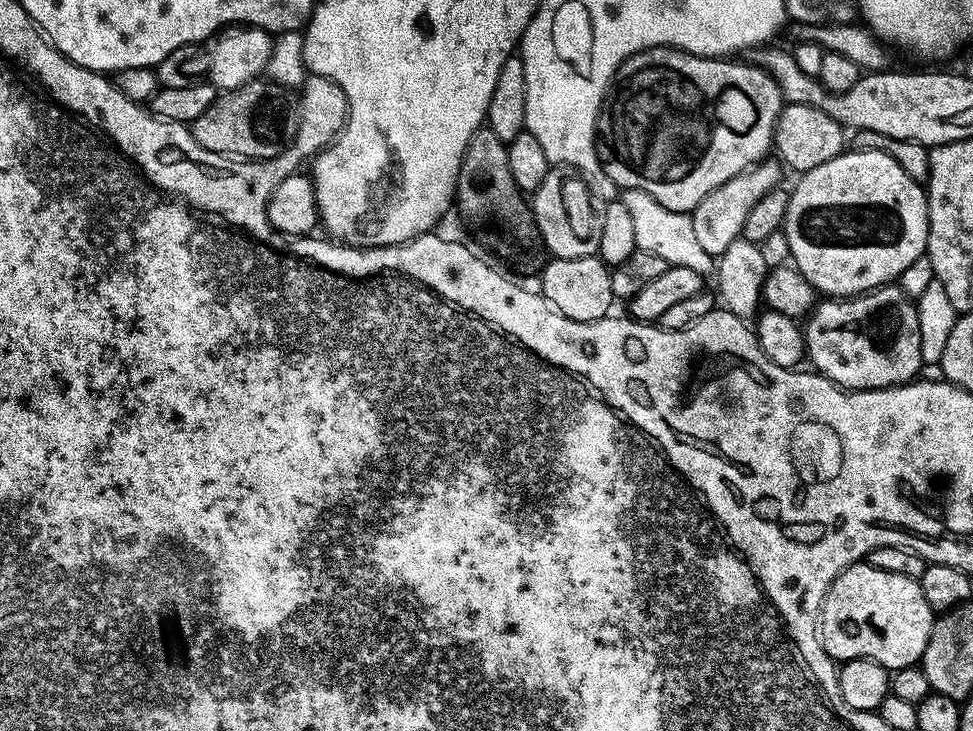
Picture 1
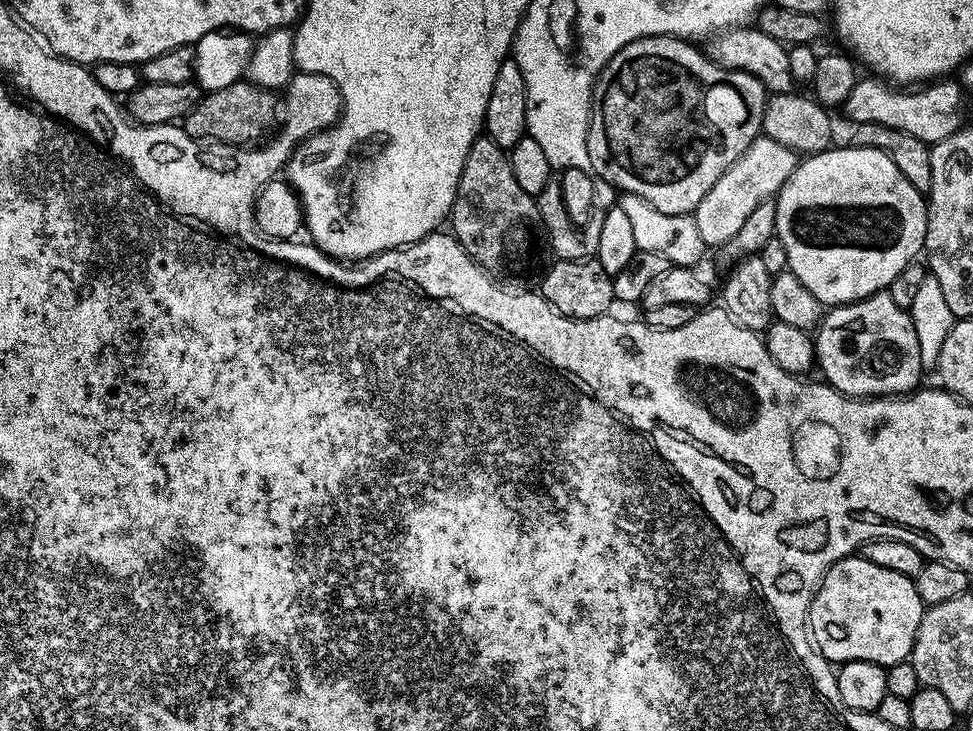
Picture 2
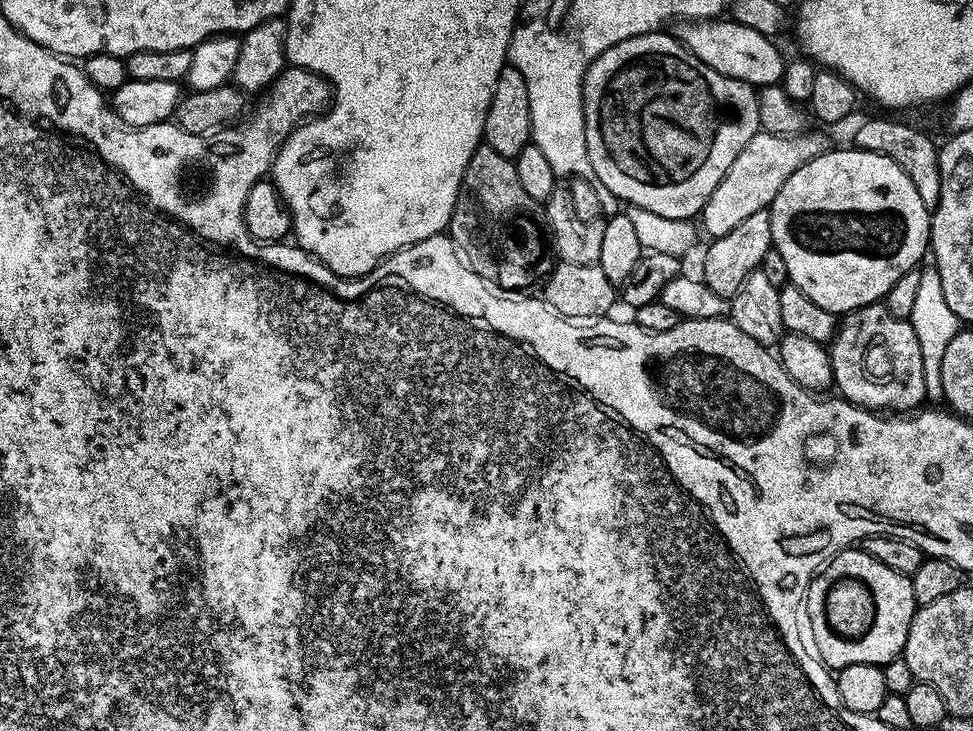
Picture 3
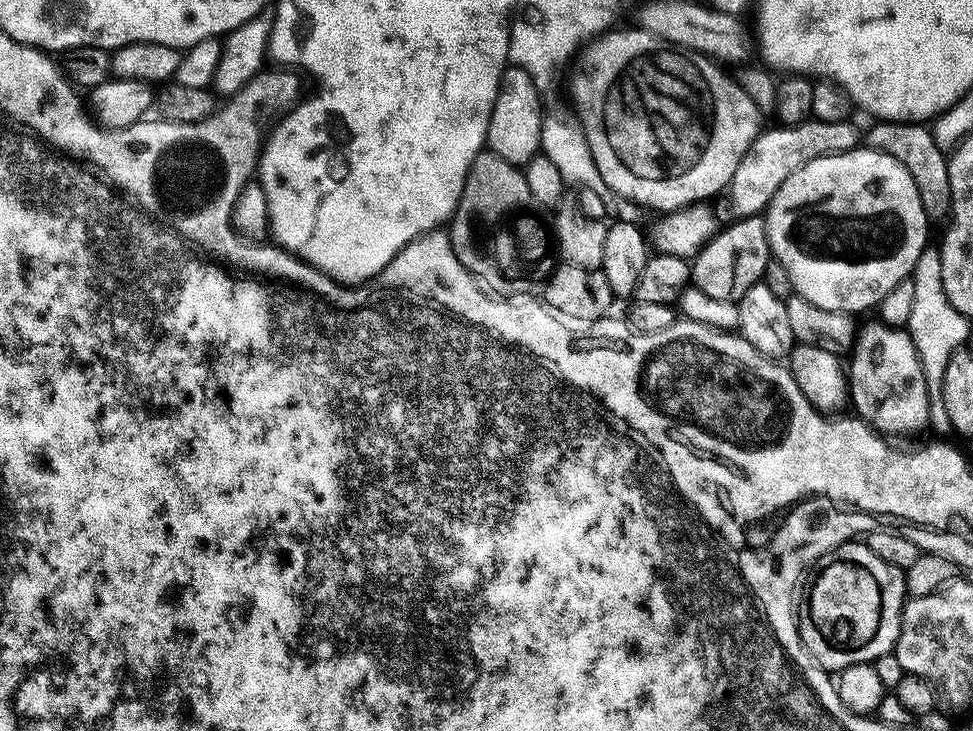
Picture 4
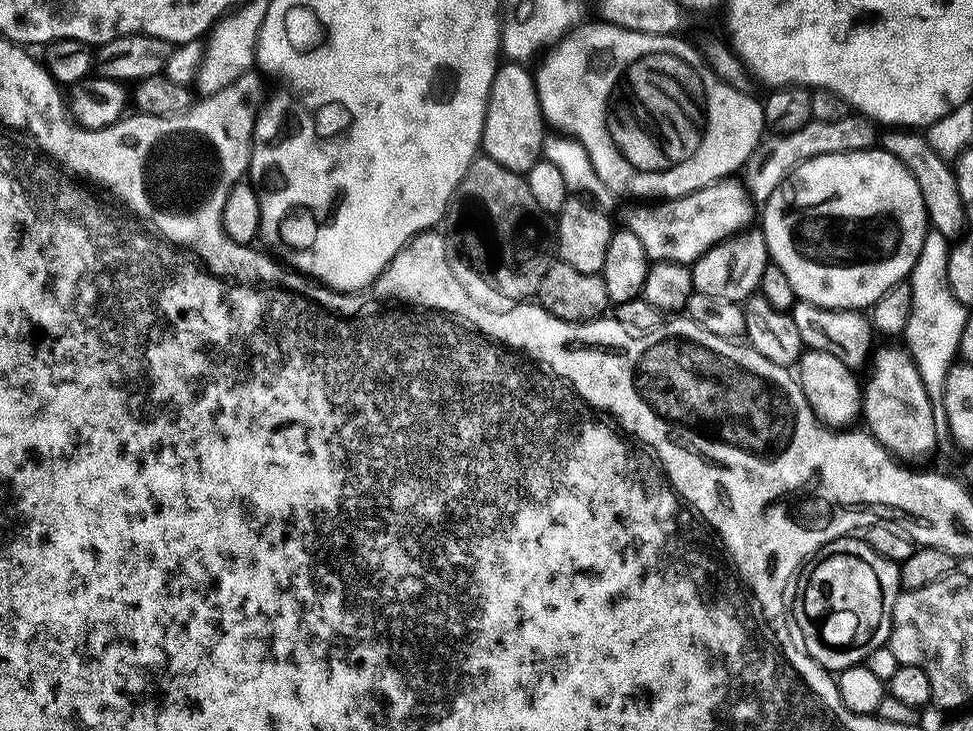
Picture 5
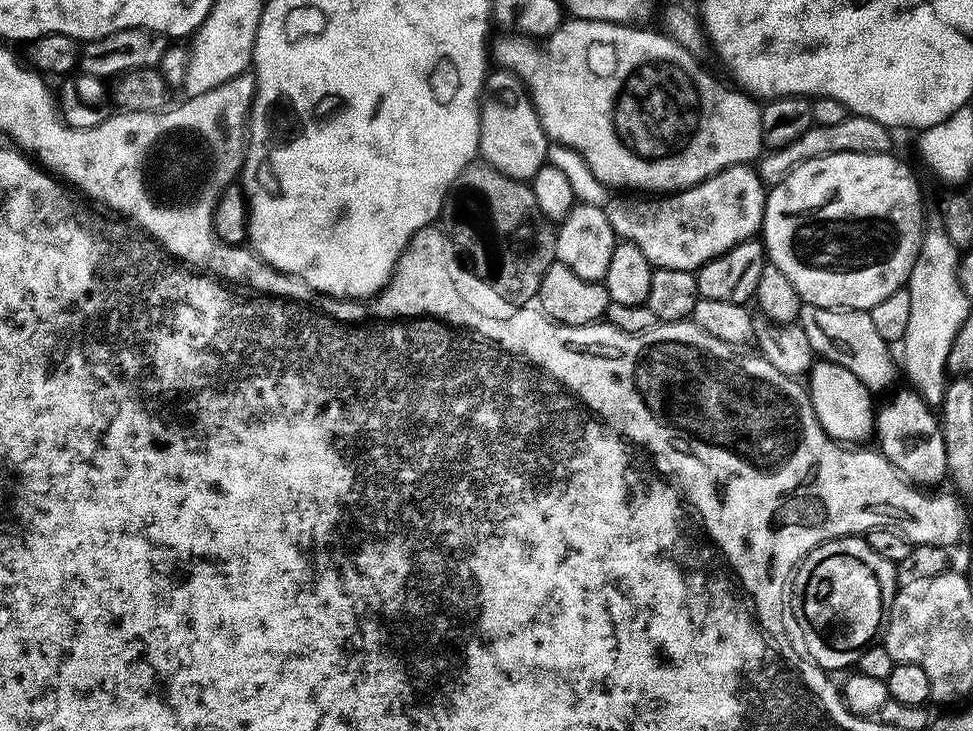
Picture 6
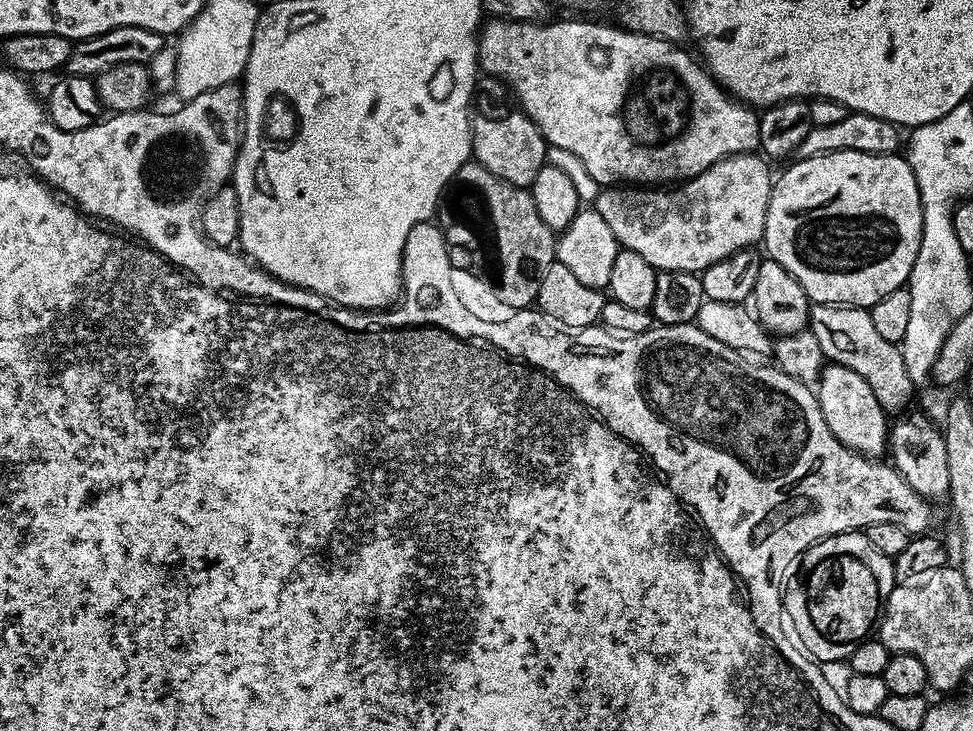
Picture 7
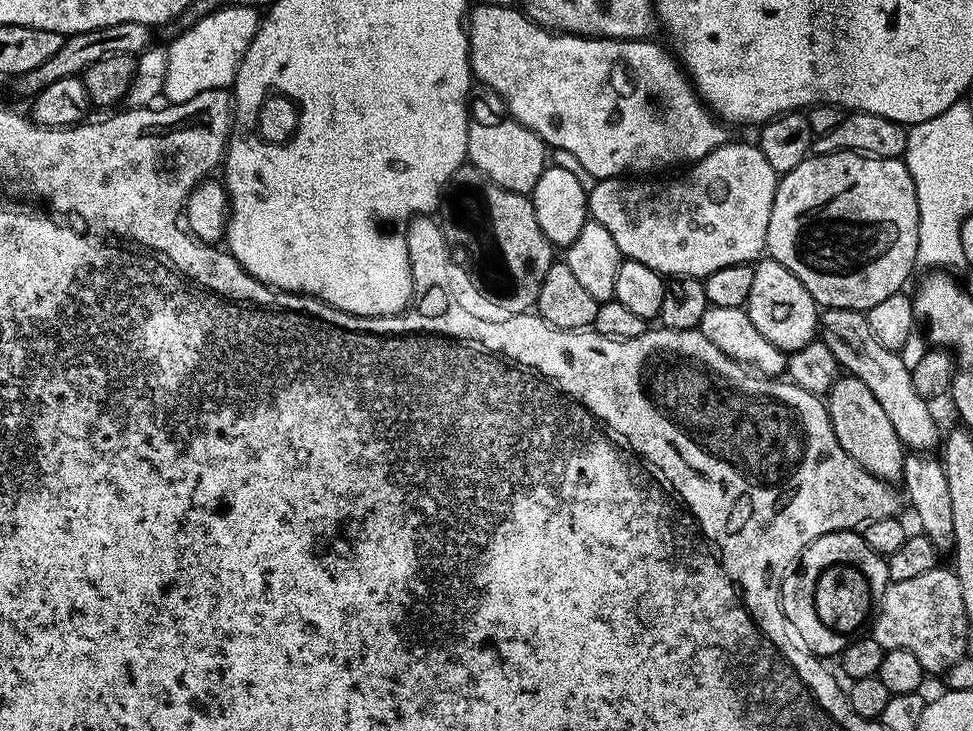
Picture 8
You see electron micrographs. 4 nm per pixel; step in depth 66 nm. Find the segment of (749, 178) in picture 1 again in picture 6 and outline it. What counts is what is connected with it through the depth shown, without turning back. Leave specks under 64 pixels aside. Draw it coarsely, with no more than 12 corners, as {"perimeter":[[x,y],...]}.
{"perimeter":[[850,114],[765,151],[771,186],[802,162],[839,152],[888,152],[893,133]]}

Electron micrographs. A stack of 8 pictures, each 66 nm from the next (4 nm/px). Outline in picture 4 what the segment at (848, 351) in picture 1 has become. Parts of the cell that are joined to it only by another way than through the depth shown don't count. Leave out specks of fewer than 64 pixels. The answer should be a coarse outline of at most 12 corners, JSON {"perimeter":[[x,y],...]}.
{"perimeter":[[859,325],[846,364],[855,415],[877,432],[928,424],[912,335]]}

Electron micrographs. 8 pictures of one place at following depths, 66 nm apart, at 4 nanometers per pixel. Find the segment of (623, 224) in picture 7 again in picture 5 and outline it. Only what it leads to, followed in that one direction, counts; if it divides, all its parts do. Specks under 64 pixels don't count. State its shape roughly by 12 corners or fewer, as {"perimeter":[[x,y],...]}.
{"perimeter":[[735,179],[640,202],[627,231],[649,261],[695,264],[753,223]]}

